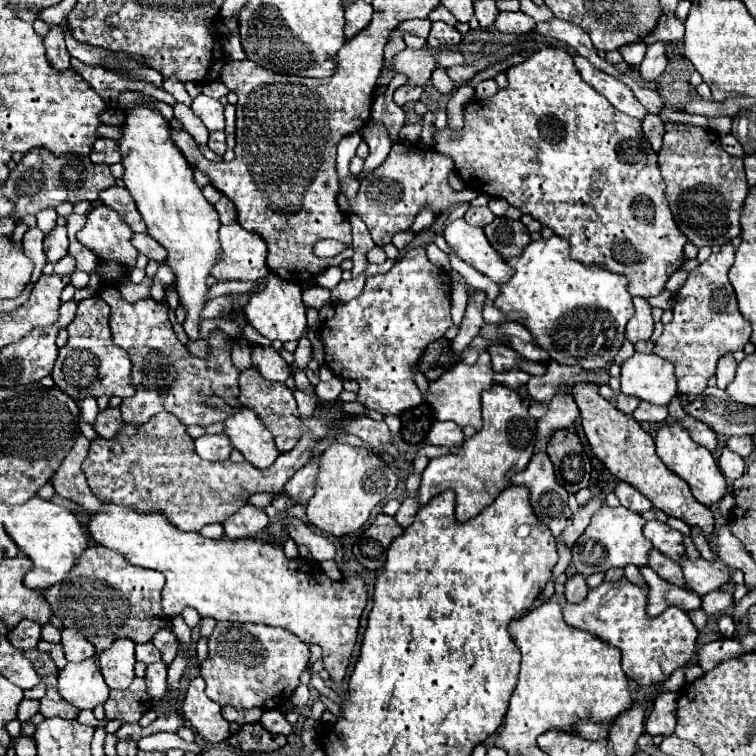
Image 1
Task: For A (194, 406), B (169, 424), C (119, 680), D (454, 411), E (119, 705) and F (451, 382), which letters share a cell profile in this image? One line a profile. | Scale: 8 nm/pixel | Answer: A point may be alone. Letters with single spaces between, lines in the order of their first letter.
A
B
C
D F
E

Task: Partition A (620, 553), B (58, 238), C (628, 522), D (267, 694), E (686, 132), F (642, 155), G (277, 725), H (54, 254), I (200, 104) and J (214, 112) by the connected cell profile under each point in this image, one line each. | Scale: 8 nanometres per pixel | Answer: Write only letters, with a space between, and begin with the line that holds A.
A C
B H
D
E
F
G
I J

